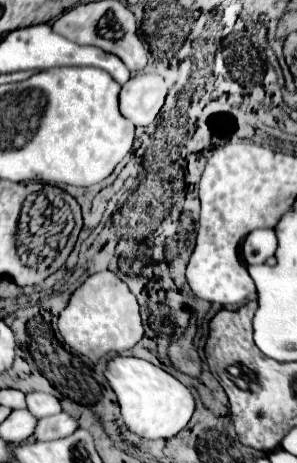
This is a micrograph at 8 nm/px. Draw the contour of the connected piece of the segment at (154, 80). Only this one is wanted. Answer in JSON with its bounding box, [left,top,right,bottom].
[120,74,168,126]

